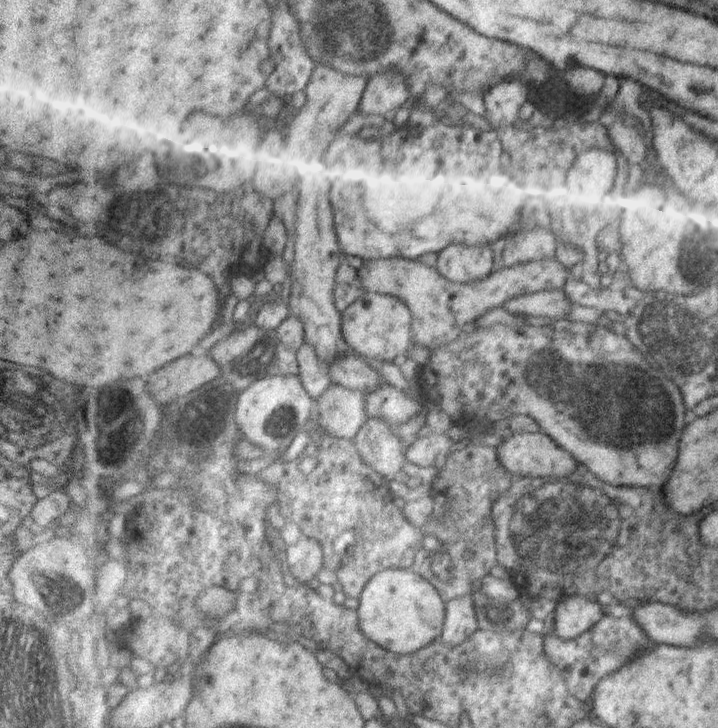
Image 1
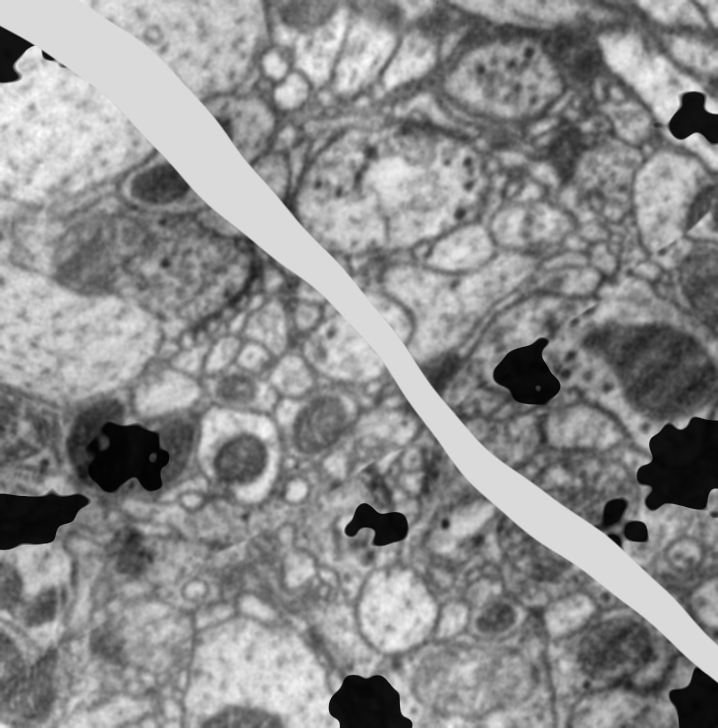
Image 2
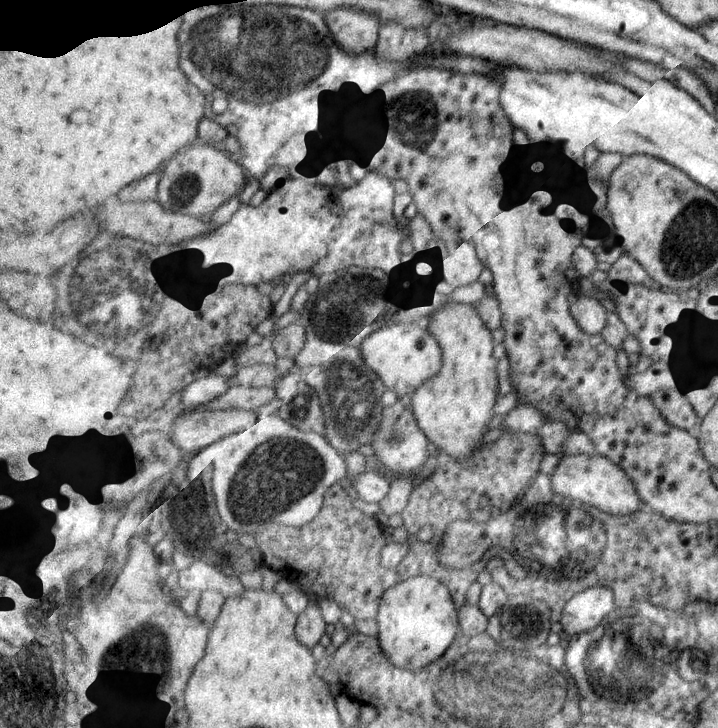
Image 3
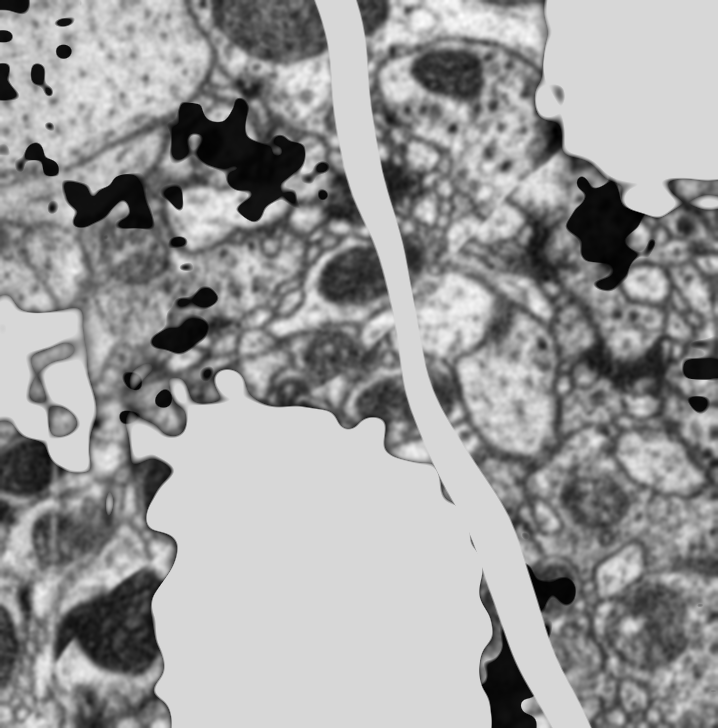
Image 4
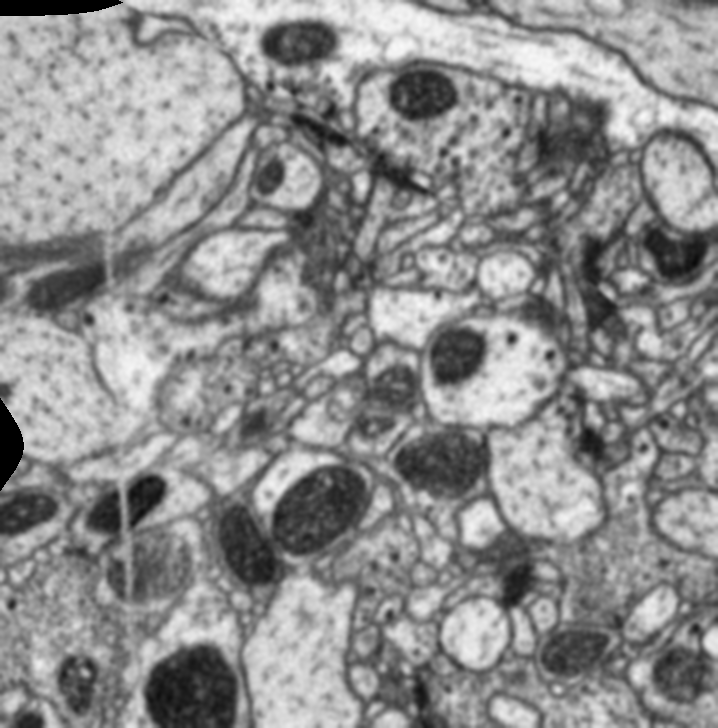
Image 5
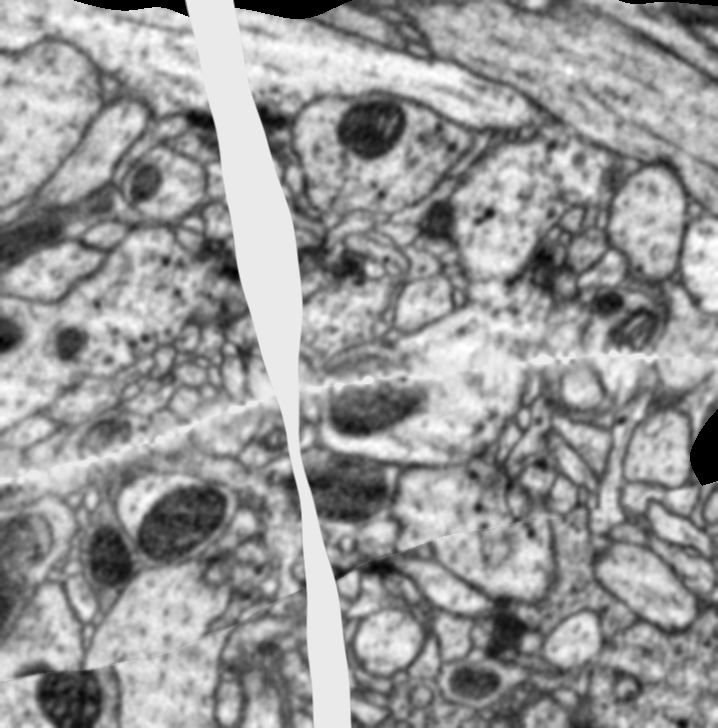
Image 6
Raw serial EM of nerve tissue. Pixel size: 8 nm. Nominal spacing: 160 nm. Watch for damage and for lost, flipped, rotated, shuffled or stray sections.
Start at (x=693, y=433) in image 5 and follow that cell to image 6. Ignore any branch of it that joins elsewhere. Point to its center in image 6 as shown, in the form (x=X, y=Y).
(x=564, y=496)

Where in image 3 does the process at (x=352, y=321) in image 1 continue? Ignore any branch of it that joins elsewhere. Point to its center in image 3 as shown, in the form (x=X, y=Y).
(x=404, y=356)

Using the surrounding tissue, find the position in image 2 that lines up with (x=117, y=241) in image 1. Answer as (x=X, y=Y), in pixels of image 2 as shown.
(x=73, y=272)

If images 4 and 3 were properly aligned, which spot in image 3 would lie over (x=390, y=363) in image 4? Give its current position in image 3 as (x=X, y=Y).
(x=385, y=397)

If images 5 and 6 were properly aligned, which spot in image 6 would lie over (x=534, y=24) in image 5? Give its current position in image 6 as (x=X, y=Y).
(x=499, y=83)

